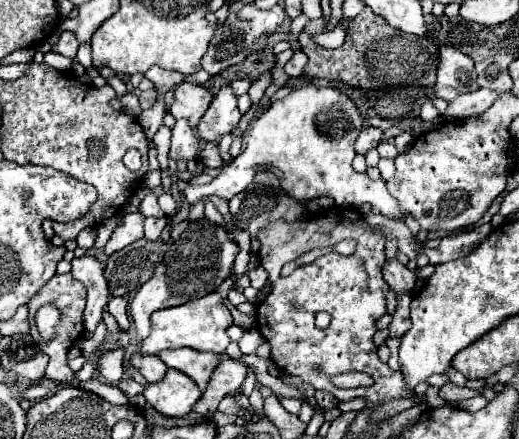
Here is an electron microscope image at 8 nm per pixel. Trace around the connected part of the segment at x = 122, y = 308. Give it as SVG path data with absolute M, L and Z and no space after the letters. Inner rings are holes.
M112 298L110 302L108 302L108 310L110 310L110 314L116 318L116 322L118 322L118 326L120 326L120 330L122 332L126 332L128 328L130 328L130 322L128 322L128 298Z

